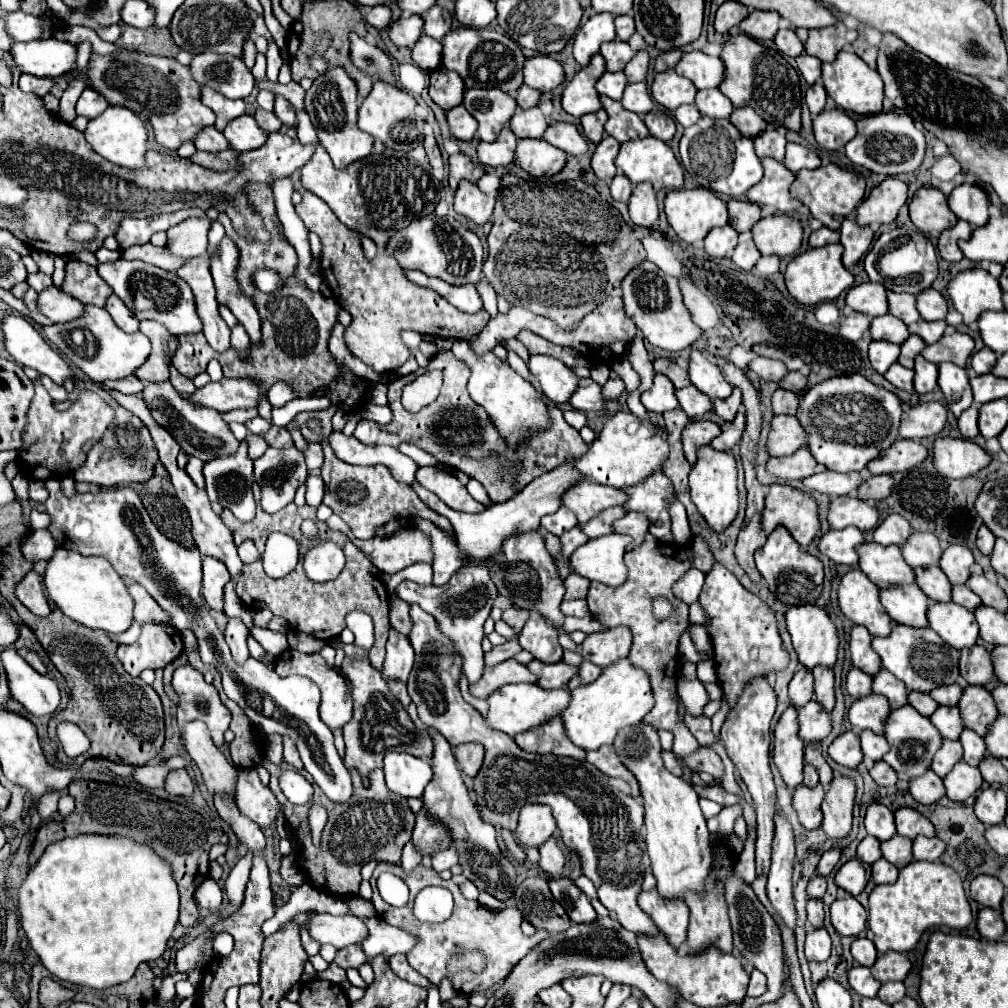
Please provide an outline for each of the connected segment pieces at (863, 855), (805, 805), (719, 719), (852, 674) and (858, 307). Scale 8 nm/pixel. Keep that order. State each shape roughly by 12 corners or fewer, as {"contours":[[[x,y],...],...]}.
{"contours":[[[866,836],[858,844],[856,858],[866,864],[874,864],[882,858],[880,842]],[[822,784],[796,786],[794,808],[808,830],[822,824]],[[724,702],[720,712],[711,718],[712,732],[719,738],[722,722],[728,714],[728,704]],[[852,668],[846,690],[852,698],[872,694],[872,676]],[[852,286],[846,304],[870,318],[888,312],[886,288]]]}

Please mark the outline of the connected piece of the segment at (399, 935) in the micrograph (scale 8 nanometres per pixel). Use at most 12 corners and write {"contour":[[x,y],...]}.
{"contour":[[378,916],[368,918],[368,940],[362,950],[370,960],[384,954],[410,952],[414,934],[390,926]]}

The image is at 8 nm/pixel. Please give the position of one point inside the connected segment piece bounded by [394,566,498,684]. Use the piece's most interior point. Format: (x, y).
(461, 607)

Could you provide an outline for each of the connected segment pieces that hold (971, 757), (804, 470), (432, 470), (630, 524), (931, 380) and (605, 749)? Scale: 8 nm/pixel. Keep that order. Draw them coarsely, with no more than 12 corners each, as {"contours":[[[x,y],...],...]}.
{"contours":[[[964,730],[964,762],[978,766],[986,754],[984,738]],[[808,448],[770,458],[768,472],[784,480],[804,480],[826,466]],[[426,466],[416,472],[422,482],[452,510],[484,510],[466,486],[448,470]],[[628,512],[614,522],[614,532],[634,538],[630,548],[640,546],[648,534],[646,514]],[[916,356],[914,390],[932,392],[938,380],[938,366]],[[612,746],[588,752],[585,760],[612,778],[630,784],[632,796],[640,796],[636,778],[620,762]]]}

